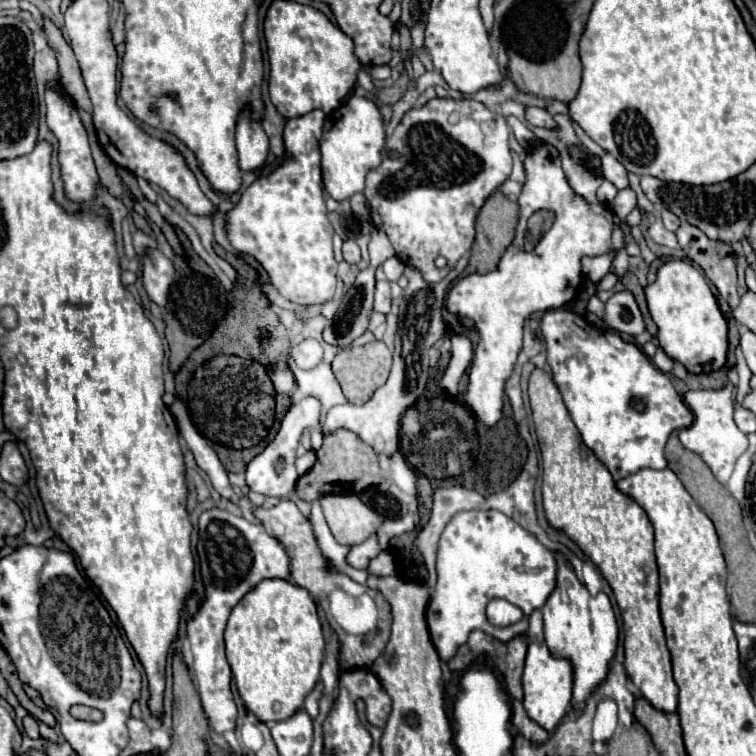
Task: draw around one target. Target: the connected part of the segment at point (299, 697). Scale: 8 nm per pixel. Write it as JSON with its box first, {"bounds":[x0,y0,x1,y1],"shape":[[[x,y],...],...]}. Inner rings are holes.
{"bounds":[225,581,325,723],"shape":[[[261,581],[231,611],[225,653],[243,707],[261,723],[285,721],[303,709],[305,697],[319,681],[325,641],[313,599],[291,581]]]}

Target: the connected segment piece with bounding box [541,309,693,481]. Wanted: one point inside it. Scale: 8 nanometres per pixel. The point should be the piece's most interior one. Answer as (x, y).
(625, 409)

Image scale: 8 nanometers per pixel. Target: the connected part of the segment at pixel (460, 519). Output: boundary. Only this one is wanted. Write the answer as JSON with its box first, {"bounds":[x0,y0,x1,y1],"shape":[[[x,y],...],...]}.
{"bounds":[427,511,557,661],"shape":[[[461,511],[451,517],[447,527],[441,533],[439,549],[437,549],[437,585],[427,605],[427,627],[431,641],[441,657],[441,661],[449,661],[457,655],[457,649],[467,643],[469,633],[483,631],[497,641],[507,643],[509,639],[521,633],[505,633],[505,629],[495,627],[485,617],[485,607],[491,599],[507,599],[515,603],[519,609],[525,609],[529,615],[533,609],[541,609],[555,589],[557,583],[557,561],[555,555],[545,549],[529,531],[525,531],[519,523],[511,517],[503,515],[501,511]]]}

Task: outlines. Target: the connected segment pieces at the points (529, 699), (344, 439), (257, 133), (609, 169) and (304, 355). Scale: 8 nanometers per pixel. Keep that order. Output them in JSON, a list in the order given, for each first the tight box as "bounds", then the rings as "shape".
[{"bounds":[523,611,573,733],"shape":[[[533,611],[529,615],[529,631],[527,631],[527,659],[525,659],[525,671],[523,671],[523,691],[525,691],[525,709],[527,715],[547,729],[549,733],[559,725],[559,721],[569,711],[571,701],[571,689],[573,689],[573,669],[569,669],[569,661],[553,659],[549,649],[545,649],[543,639],[543,619],[541,611]]]},{"bounds":[297,433,381,501],"shape":[[[333,433],[327,439],[323,439],[321,449],[317,451],[317,461],[311,471],[307,471],[299,481],[297,481],[297,495],[305,501],[315,501],[321,495],[329,493],[361,493],[363,489],[377,485],[381,475],[379,475],[379,457],[365,445],[355,433]]]},{"bounds":[235,111,269,171],"shape":[[[245,111],[239,119],[235,141],[239,151],[239,167],[243,171],[257,171],[267,159],[269,139],[261,123],[249,117],[249,111]]]},{"bounds":[601,153,627,189],"shape":[[[609,153],[601,157],[601,163],[603,163],[603,177],[607,181],[611,181],[617,189],[625,189],[627,187],[627,171],[625,171],[625,167]]]},{"bounds":[287,339,323,369],"shape":[[[305,339],[301,345],[291,348],[287,361],[295,359],[299,369],[313,369],[323,359],[323,349],[315,339]]]}]

